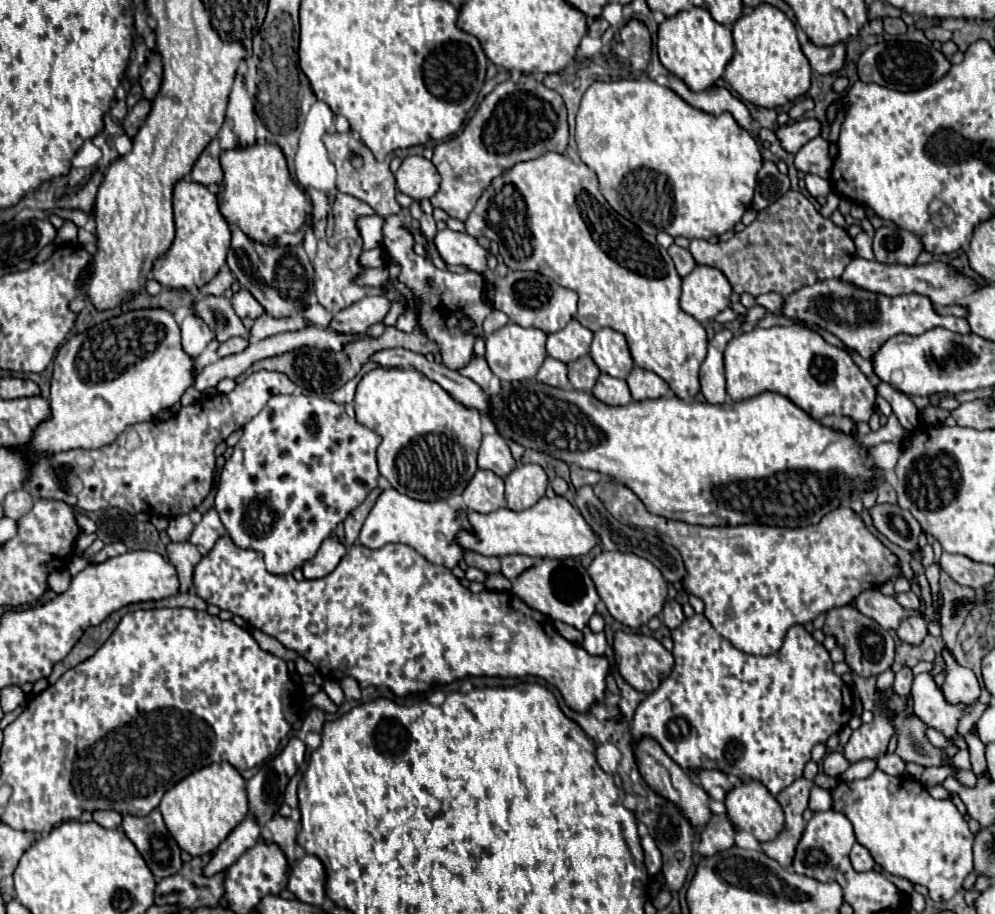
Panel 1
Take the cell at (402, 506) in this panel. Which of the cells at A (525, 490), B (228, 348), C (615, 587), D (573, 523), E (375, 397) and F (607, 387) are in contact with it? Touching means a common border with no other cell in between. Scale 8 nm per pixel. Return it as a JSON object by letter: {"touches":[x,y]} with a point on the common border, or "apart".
{"A":"apart","B":"apart","C":"apart","D":{"touches":[466,531]},"E":{"touches":[413,497]},"F":"apart"}

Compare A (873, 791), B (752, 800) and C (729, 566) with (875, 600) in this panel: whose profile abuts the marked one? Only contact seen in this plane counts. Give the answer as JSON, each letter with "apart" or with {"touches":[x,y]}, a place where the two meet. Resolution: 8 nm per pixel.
{"A":"apart","B":"apart","C":{"touches":[863,590]}}

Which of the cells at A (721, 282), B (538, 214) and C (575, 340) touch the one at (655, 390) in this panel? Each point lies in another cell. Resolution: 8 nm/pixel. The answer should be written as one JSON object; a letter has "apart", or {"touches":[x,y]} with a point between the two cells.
{"A":"apart","B":{"touches":[654,373]},"C":"apart"}

